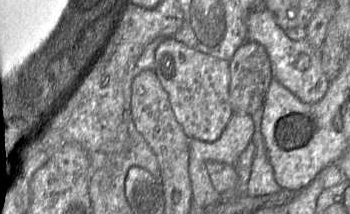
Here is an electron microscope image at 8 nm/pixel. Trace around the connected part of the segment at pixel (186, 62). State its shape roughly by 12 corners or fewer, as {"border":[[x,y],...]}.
{"border":[[168,39],[154,71],[187,137],[234,113],[229,61]]}

